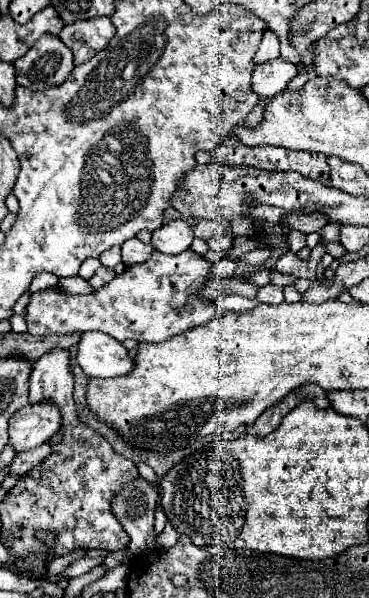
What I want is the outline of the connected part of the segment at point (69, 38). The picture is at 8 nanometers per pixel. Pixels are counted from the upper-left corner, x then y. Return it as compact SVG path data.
M104 16L66 24L58 34L58 38L72 50L76 66L90 60L96 52L104 50L112 40L112 36L114 36L114 26L110 18Z

